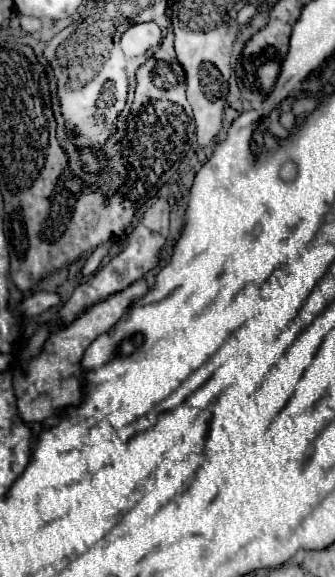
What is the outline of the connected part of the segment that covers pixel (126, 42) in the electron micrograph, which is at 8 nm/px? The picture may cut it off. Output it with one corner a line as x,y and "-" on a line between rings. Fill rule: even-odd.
155,21
149,23
137,23
131,25
123,35
121,35
121,49
127,57
135,57
135,55
147,55
151,53
155,47
159,47
163,35
161,29

